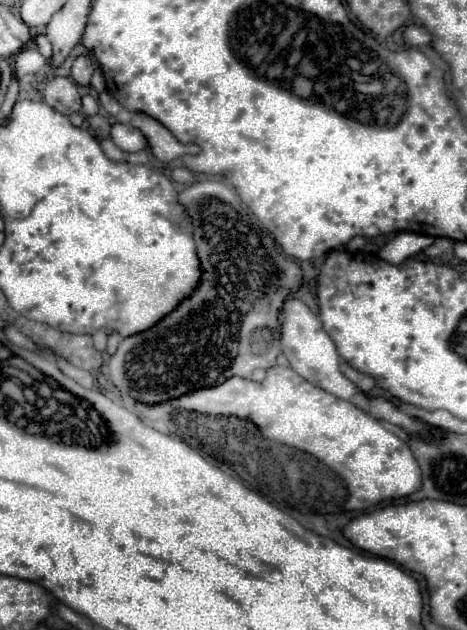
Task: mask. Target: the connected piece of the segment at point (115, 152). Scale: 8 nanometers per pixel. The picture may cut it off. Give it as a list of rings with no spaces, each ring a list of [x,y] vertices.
[[[102,139],[100,145],[102,145],[102,149],[104,149],[104,153],[106,153],[108,159],[112,159],[112,161],[124,161],[124,159],[126,159],[126,153],[120,151],[120,149],[112,143],[112,139]]]

